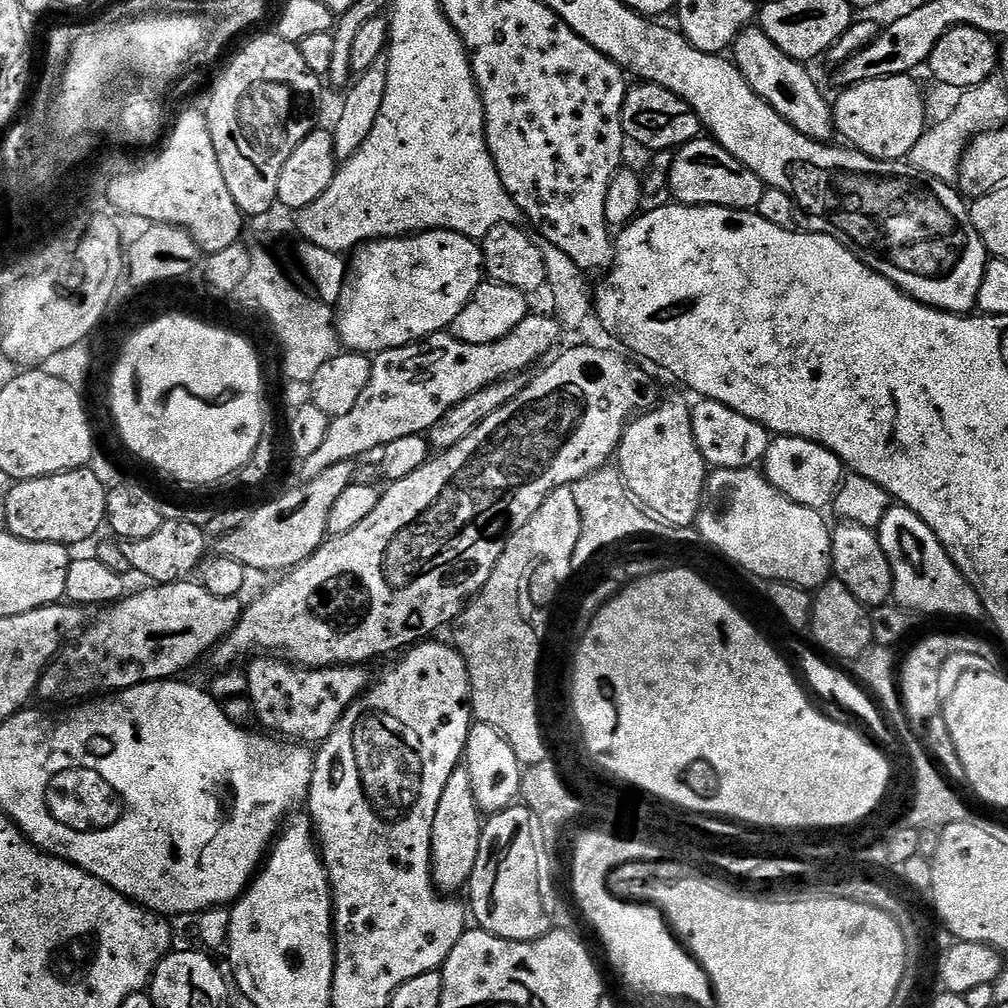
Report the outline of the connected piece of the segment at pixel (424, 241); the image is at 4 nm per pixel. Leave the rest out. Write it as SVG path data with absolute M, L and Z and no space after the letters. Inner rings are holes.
M418 232L407 236L391 236L389 240L369 240L363 246L355 249L350 259L352 259L352 269L349 272L347 269L346 279L343 281L343 288L340 290L340 297L334 308L334 323L341 345L345 349L361 354L379 354L391 348L401 348L417 340L424 340L427 336L435 336L438 332L451 329L454 318L462 314L462 310L468 305L472 295L479 290L486 276L483 247L469 236L463 236L457 232Z

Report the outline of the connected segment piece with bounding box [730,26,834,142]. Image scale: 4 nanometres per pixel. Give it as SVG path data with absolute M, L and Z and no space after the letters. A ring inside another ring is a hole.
M749 26L736 36L730 49L730 59L737 70L746 78L746 82L758 94L758 98L772 107L794 130L806 134L811 140L831 141L834 136L832 126L832 104L820 93L816 80L807 72L805 65L799 60L790 58L766 38L759 26Z

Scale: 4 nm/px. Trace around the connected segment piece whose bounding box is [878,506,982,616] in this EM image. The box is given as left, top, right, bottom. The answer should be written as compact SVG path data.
M889 507L878 525L880 545L890 562L892 571L892 595L895 603L913 613L933 612L936 616L976 616L981 615L982 601L971 582L954 566L946 554L942 542L908 508Z

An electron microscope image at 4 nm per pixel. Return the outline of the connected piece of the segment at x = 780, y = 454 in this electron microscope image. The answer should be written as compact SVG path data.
M776 436L769 439L762 461L762 471L767 480L786 498L807 508L824 510L835 501L836 492L846 475L844 463L821 444L797 436Z

